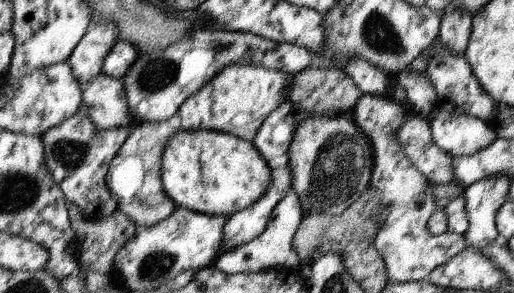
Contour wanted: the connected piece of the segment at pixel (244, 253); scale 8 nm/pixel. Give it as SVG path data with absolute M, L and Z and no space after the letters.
M291 188L271 211L265 230L255 240L228 250L215 259L214 265L230 275L258 273L271 269L299 270L303 265L293 248L293 237L305 216L297 193Z

